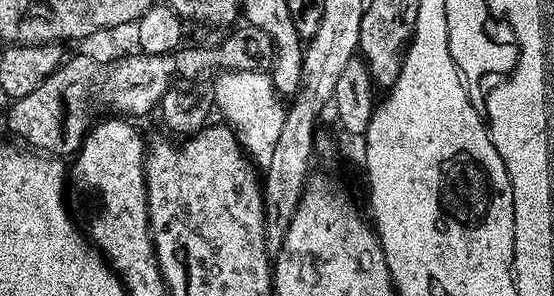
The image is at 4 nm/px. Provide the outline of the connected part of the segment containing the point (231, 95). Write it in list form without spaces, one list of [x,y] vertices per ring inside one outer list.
[[[259,70],[245,72],[241,87],[228,87],[218,85],[212,94],[213,102],[218,107],[225,122],[234,127],[234,135],[245,150],[245,154],[252,159],[253,164],[260,169],[270,166],[274,158],[275,146],[278,145],[279,134],[282,133],[282,126],[285,125],[285,113],[287,108],[277,96],[272,86],[271,76]]]

